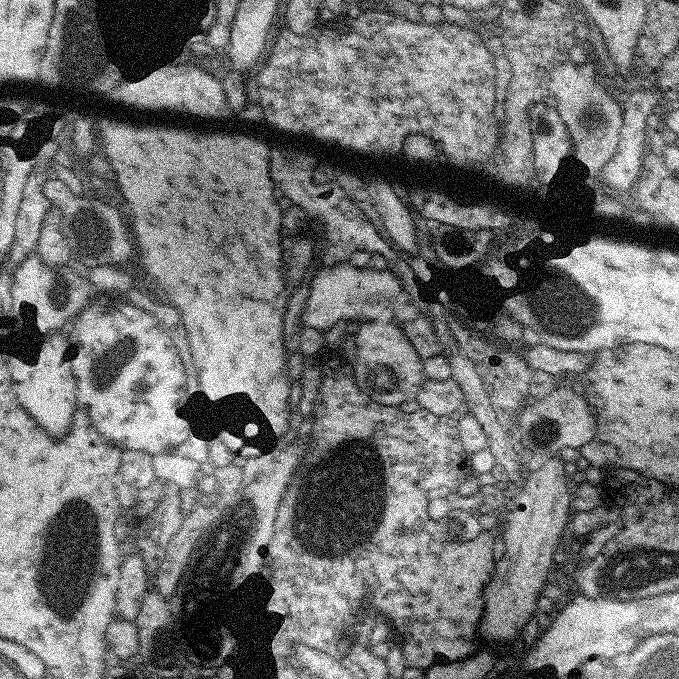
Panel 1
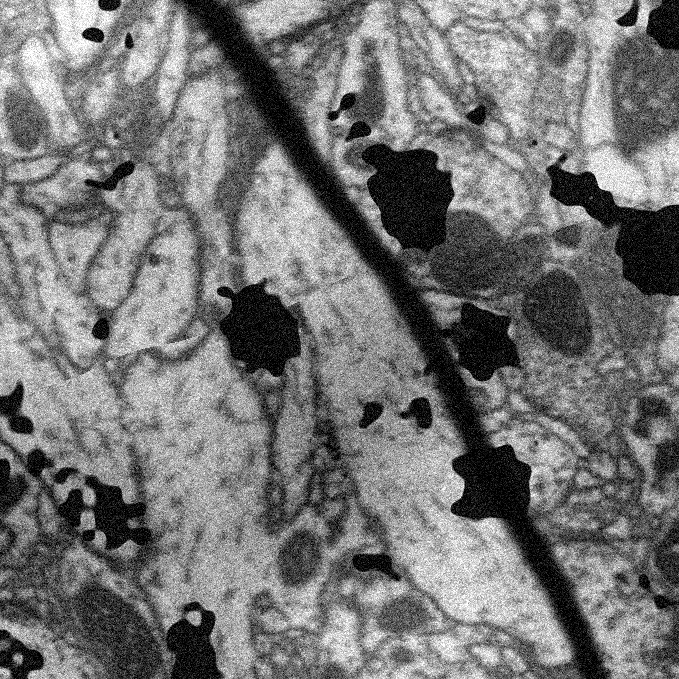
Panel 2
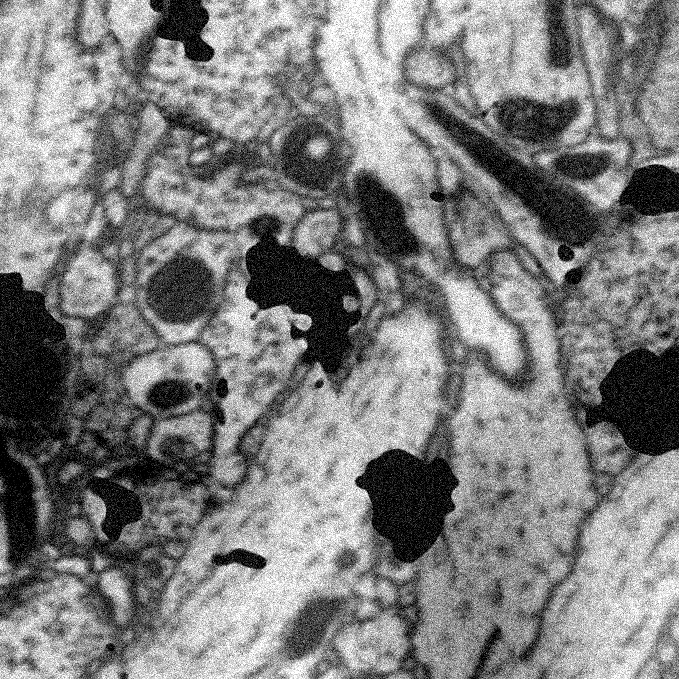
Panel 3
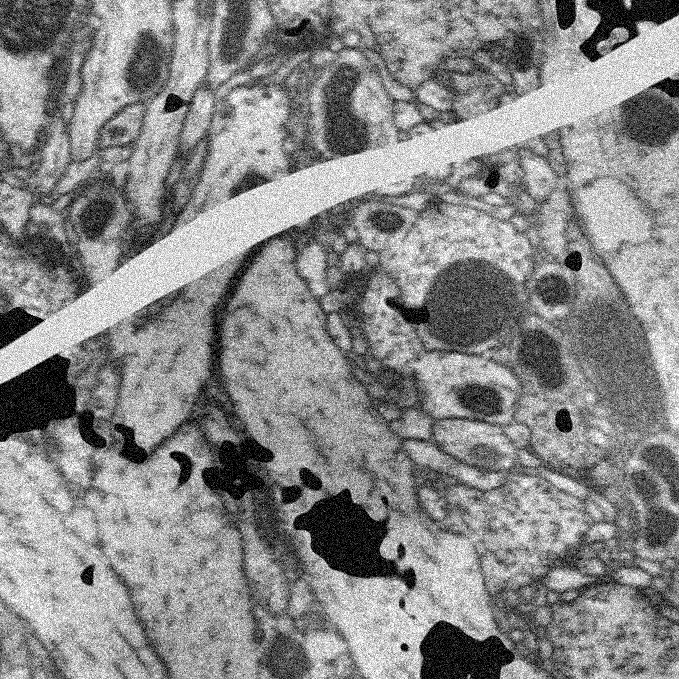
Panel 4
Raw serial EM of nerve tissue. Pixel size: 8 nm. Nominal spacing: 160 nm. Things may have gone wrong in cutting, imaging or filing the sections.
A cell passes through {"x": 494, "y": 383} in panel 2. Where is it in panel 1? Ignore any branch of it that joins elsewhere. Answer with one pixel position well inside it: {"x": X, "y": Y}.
{"x": 388, "y": 367}

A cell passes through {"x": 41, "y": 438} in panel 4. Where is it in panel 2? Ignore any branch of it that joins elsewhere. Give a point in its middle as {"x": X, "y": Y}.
{"x": 26, "y": 232}

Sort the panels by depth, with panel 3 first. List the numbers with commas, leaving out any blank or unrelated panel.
3, 4, 2, 1

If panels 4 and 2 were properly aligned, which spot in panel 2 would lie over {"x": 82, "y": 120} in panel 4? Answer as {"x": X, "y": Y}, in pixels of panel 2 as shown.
{"x": 171, "y": 21}

